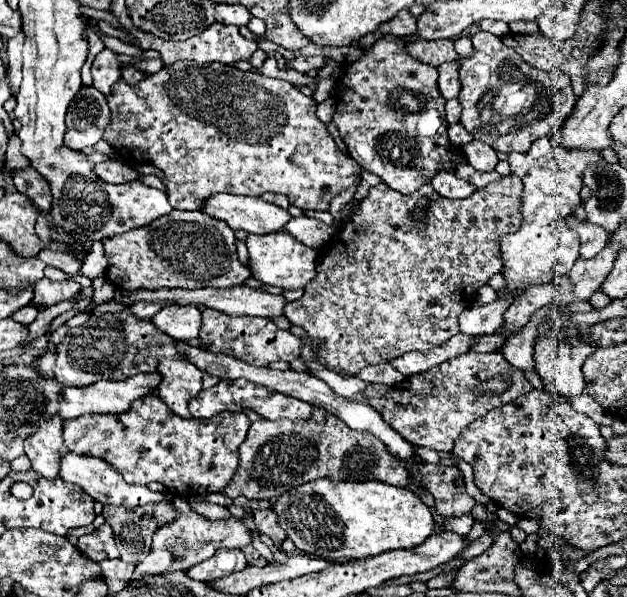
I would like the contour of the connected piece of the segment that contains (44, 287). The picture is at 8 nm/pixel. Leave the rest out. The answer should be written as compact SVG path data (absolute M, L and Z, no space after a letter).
M43 278L35 284L33 288L33 302L35 304L43 304L43 306L53 306L57 302L69 300L71 296L75 296L81 290L81 286L75 280L61 280L61 282L53 282L49 278Z

